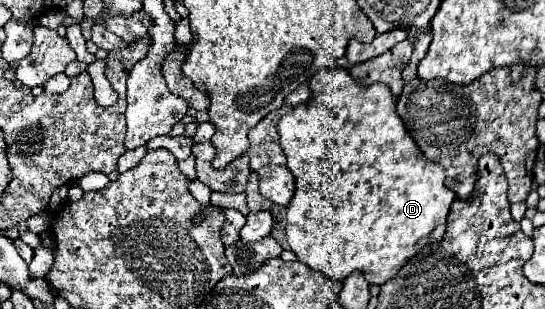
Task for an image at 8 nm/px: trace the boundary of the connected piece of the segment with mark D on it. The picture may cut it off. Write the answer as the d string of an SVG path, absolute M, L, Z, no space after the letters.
M336 66L336 68L324 68L318 74L314 74L312 80L308 82L308 88L310 88L310 98L306 102L302 102L302 106L296 106L286 116L282 116L278 126L276 126L278 134L280 134L280 146L282 146L286 160L288 160L286 166L290 168L290 172L296 178L296 194L290 200L288 214L286 214L288 244L300 262L310 266L312 270L324 272L332 280L344 280L350 272L360 270L370 284L384 284L402 268L402 264L408 262L408 258L418 254L418 250L422 250L426 244L442 238L444 226L446 226L446 216L448 216L450 204L456 200L456 194L444 186L444 178L446 178L444 168L436 166L434 162L424 158L424 154L420 152L420 148L416 146L416 142L408 134L404 122L400 120L400 116L396 112L396 100L394 100L388 86L384 86L380 82L370 84L370 86L362 86L350 76L348 68Z

